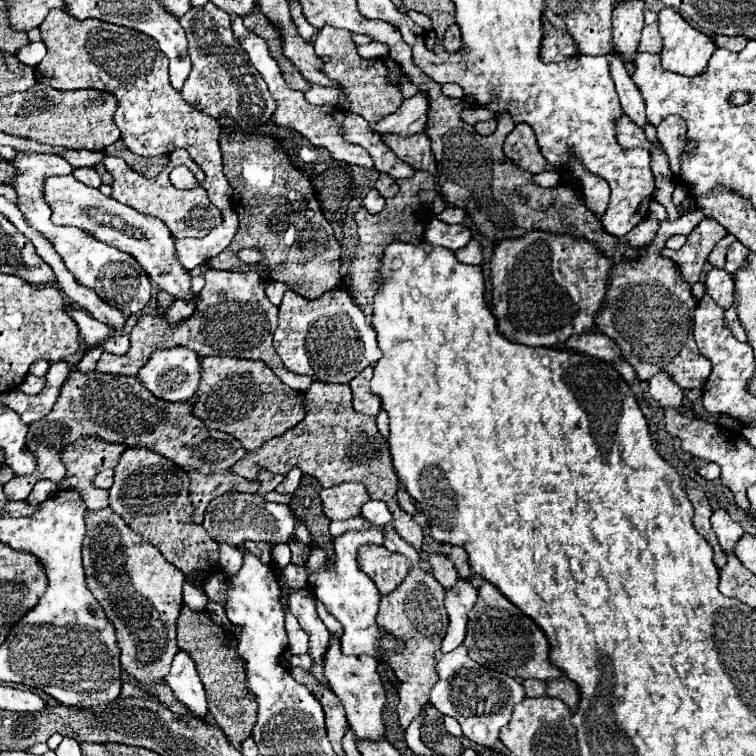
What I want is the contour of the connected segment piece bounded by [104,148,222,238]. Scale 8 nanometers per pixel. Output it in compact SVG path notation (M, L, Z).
M182 148L180 150L174 150L168 156L168 166L158 176L154 176L154 178L146 178L146 176L134 172L128 164L124 164L122 158L114 158L114 156L106 156L104 158L104 166L112 174L112 178L114 178L112 194L110 196L114 200L126 204L126 206L132 206L140 214L148 214L148 216L160 218L168 226L168 230L170 230L170 234L174 238L204 238L212 228L216 228L222 222L220 210L210 204L208 194L206 194L206 190L202 186L198 186L194 190L176 190L170 184L168 174L176 166L188 166L194 172L194 176L196 176L198 182L204 180L202 168L198 164L194 164L192 158L188 156L188 152L182 150Z

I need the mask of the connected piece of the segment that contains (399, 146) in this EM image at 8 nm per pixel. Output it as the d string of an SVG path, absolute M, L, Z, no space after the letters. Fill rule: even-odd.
M414 134L414 136L384 136L384 142L392 148L392 152L406 164L410 164L414 170L426 170L436 174L436 160L430 150L430 140L426 134Z

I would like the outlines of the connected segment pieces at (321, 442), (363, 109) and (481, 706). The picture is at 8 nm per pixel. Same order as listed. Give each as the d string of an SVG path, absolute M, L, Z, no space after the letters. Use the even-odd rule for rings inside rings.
M312 382L312 386L304 392L304 408L306 416L300 424L290 428L288 432L268 440L254 452L246 452L230 470L248 482L258 480L258 470L268 470L272 474L286 476L292 468L300 468L302 474L314 476L324 488L356 480L362 482L372 500L382 500L388 504L392 512L392 526L396 532L414 548L422 546L422 528L414 522L410 514L406 514L396 500L398 478L394 474L390 462L388 440L378 434L376 420L372 416L360 414L352 408L352 392L348 384L324 384Z
M324 26L314 42L316 54L322 56L330 56L330 62L324 64L320 70L334 82L338 82L344 90L346 90L346 98L350 102L348 112L352 114L360 114L368 124L374 124L378 120L382 120L386 114L392 114L400 104L402 104L402 96L400 96L400 88L392 86L384 80L386 76L386 68L382 64L380 58L374 60L364 60L358 56L356 52L356 44L350 38L352 34L348 30L338 30L332 26Z
M458 646L456 650L444 654L442 660L436 664L436 674L440 676L440 680L432 688L430 704L444 716L456 718L470 742L490 748L496 746L498 732L510 722L512 708L520 700L524 700L524 688L514 678L476 664L468 656L468 650L464 646Z

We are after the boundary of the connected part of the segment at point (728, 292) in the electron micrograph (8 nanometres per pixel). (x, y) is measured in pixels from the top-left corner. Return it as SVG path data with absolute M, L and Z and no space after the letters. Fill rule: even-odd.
M712 268L706 276L706 290L716 300L716 304L720 304L724 310L728 310L732 306L734 282L732 282L732 276L726 270Z

